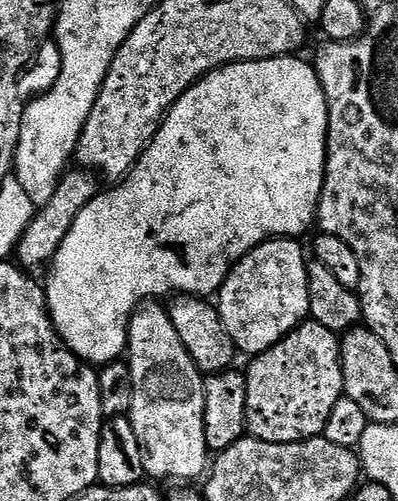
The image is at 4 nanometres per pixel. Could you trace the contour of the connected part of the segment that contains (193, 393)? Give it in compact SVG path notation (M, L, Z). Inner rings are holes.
M147 300L130 317L130 327L125 345L128 347L128 365L132 376L132 408L128 415L136 440L140 440L140 452L149 477L175 478L175 483L190 484L193 478L201 479L208 470L208 451L204 436L204 388L206 378L196 368L188 348L176 333L169 309L161 301Z

